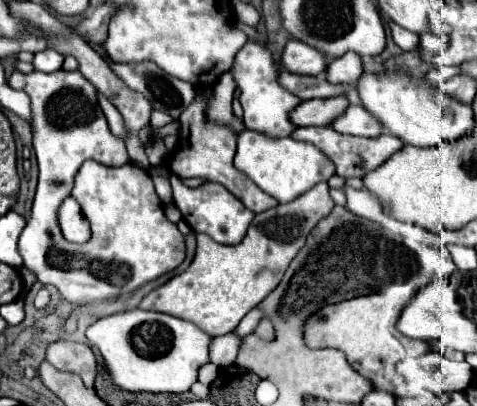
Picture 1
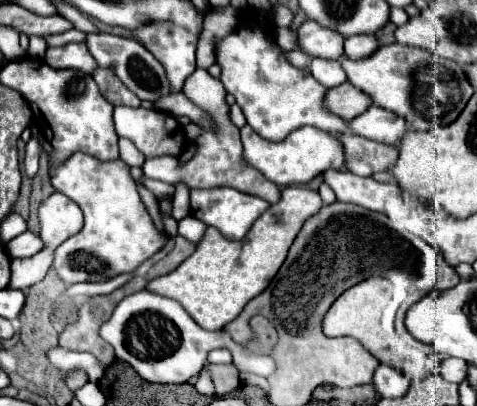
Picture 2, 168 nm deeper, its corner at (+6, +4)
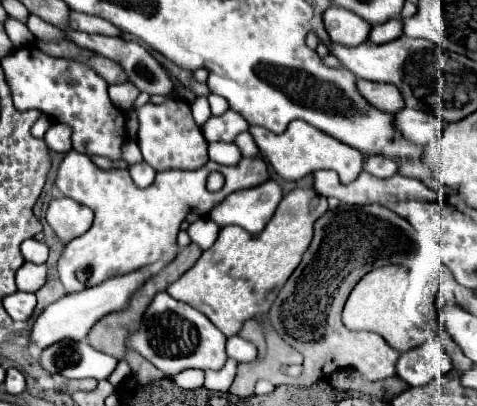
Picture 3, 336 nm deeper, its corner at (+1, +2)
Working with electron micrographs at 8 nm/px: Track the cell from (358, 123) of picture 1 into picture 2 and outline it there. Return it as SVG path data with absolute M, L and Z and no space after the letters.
M371 106L365 114L353 118L349 124L353 134L391 146L399 146L401 138L407 132L405 120L381 106Z

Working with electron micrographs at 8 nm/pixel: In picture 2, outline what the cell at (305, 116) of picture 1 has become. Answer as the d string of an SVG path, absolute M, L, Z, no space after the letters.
M343 82L341 86L335 86L327 92L325 104L331 112L345 120L353 120L359 114L363 114L373 102L369 102L369 96L361 90L357 90L351 82Z

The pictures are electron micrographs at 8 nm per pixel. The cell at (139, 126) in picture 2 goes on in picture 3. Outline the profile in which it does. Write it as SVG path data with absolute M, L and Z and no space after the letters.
M168 96L168 100L160 106L144 104L136 108L136 118L138 118L140 152L144 156L144 162L150 164L156 172L170 168L194 170L202 168L208 162L208 152L206 152L208 142L204 140L198 124L194 122L190 114L190 104L186 104L186 100L176 100L174 96Z

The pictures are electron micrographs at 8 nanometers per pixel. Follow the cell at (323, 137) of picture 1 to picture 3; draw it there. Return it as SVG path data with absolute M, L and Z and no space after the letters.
M370 156L366 160L366 166L364 166L366 172L370 172L372 176L376 178L390 178L396 174L398 166L392 158L386 158L386 156Z

